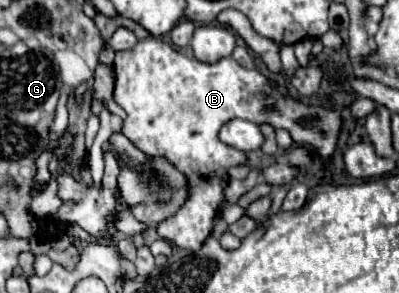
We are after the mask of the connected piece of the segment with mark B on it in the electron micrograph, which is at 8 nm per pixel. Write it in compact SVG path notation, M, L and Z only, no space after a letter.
M149 36L148 39L138 41L134 49L128 51L116 51L114 59L114 101L124 107L128 117L124 119L122 133L146 155L154 157L166 157L172 161L190 181L190 197L184 203L184 207L170 219L162 221L158 225L158 235L182 249L198 251L206 237L210 235L212 221L216 215L218 205L224 201L224 187L226 187L226 169L232 165L247 164L246 154L237 149L232 149L218 141L220 127L230 119L248 119L261 125L268 123L275 129L286 129L296 145L310 147L314 155L320 157L324 165L332 159L340 129L342 129L342 117L336 109L326 109L322 105L304 105L302 101L294 99L286 87L270 81L266 75L262 75L258 69L244 69L240 63L236 63L232 57L226 57L218 63L200 63L194 57L188 57L186 53L161 38Z

